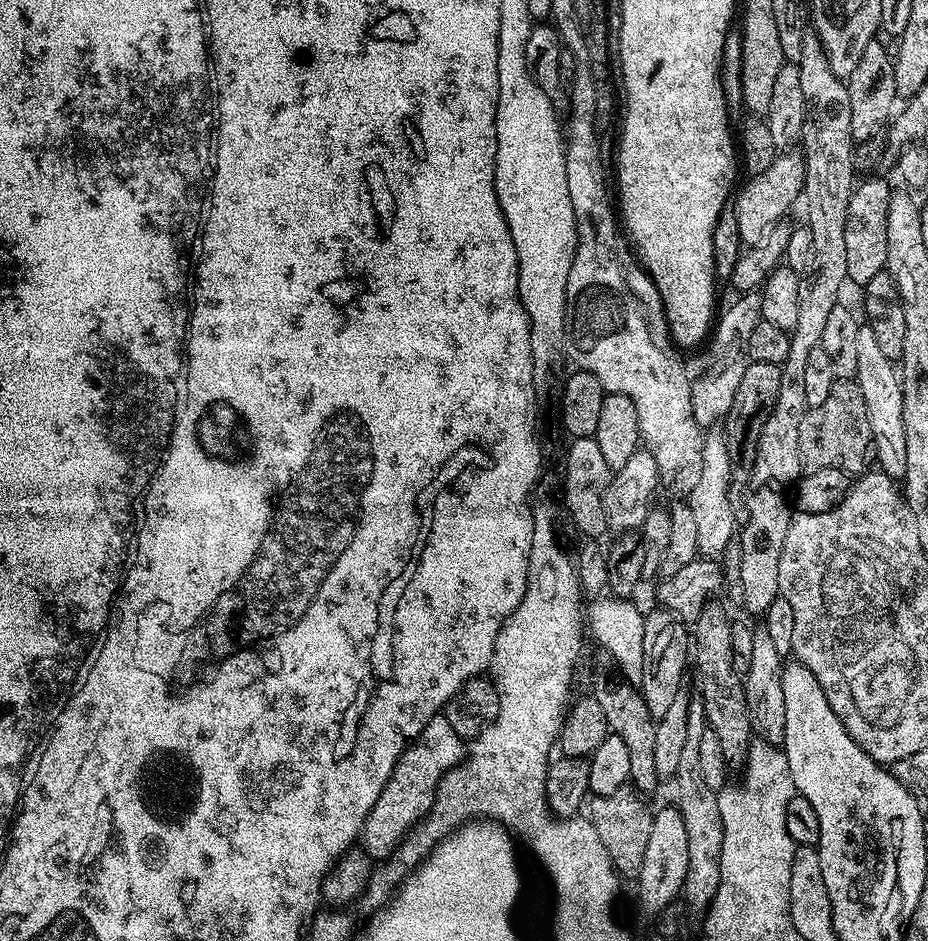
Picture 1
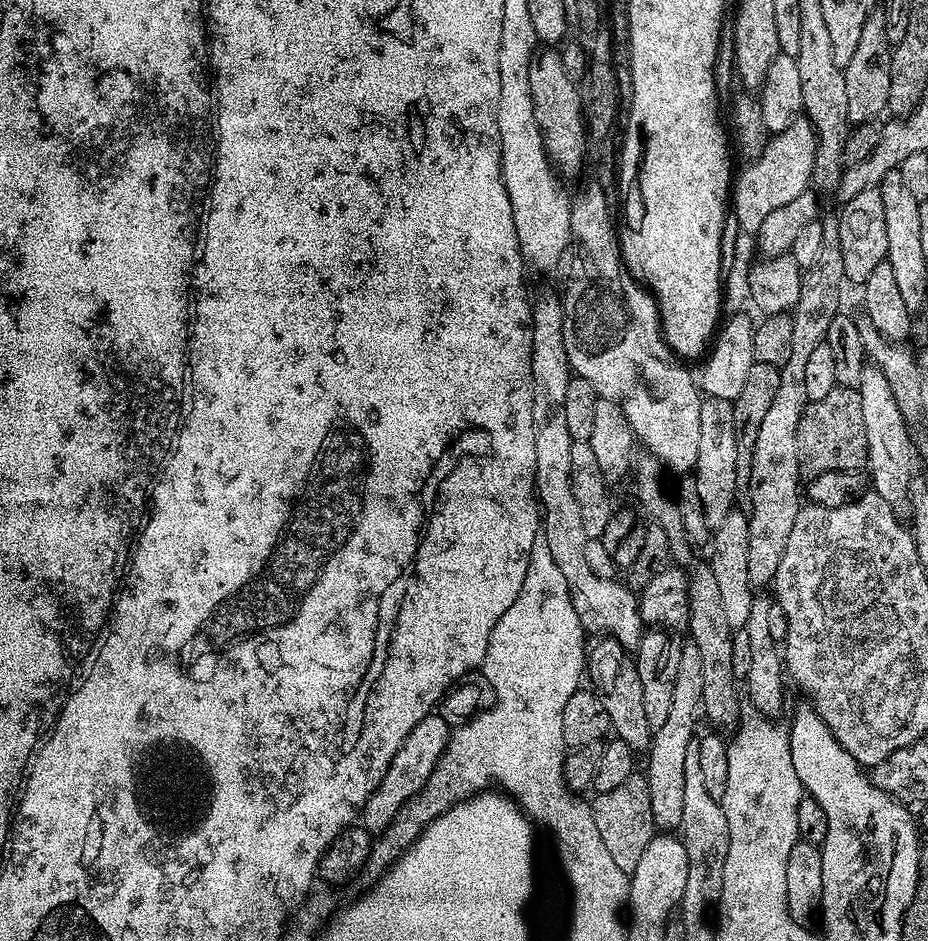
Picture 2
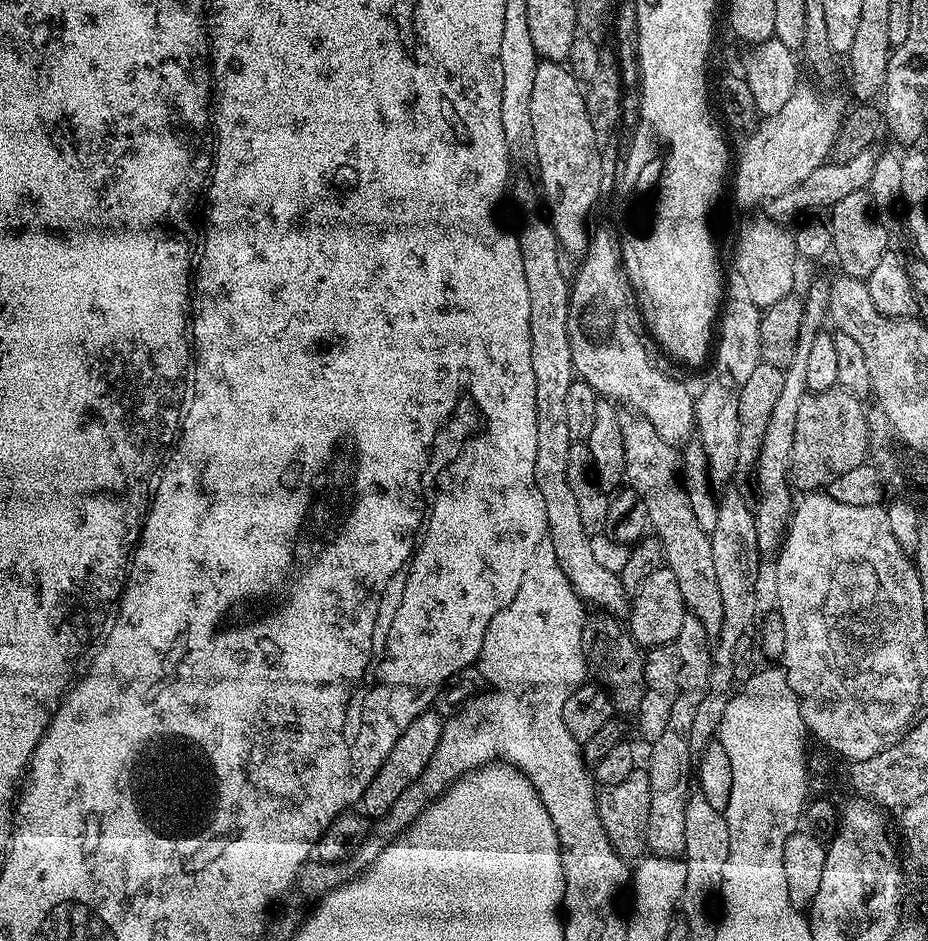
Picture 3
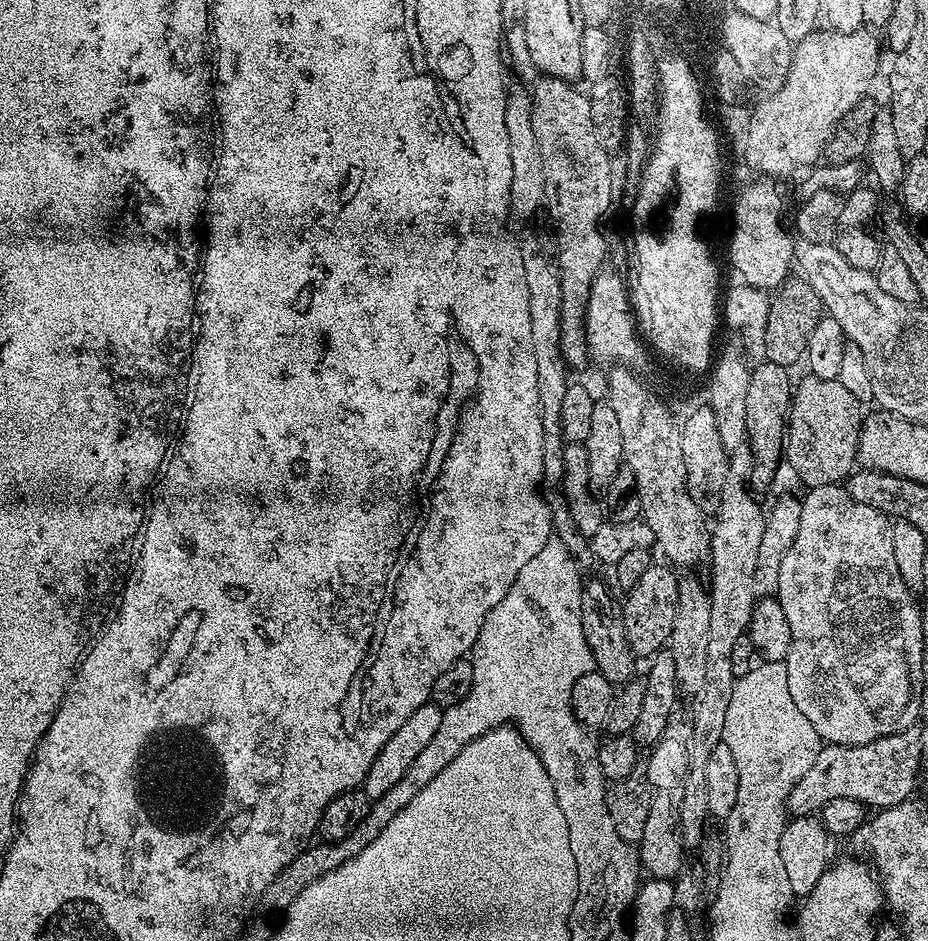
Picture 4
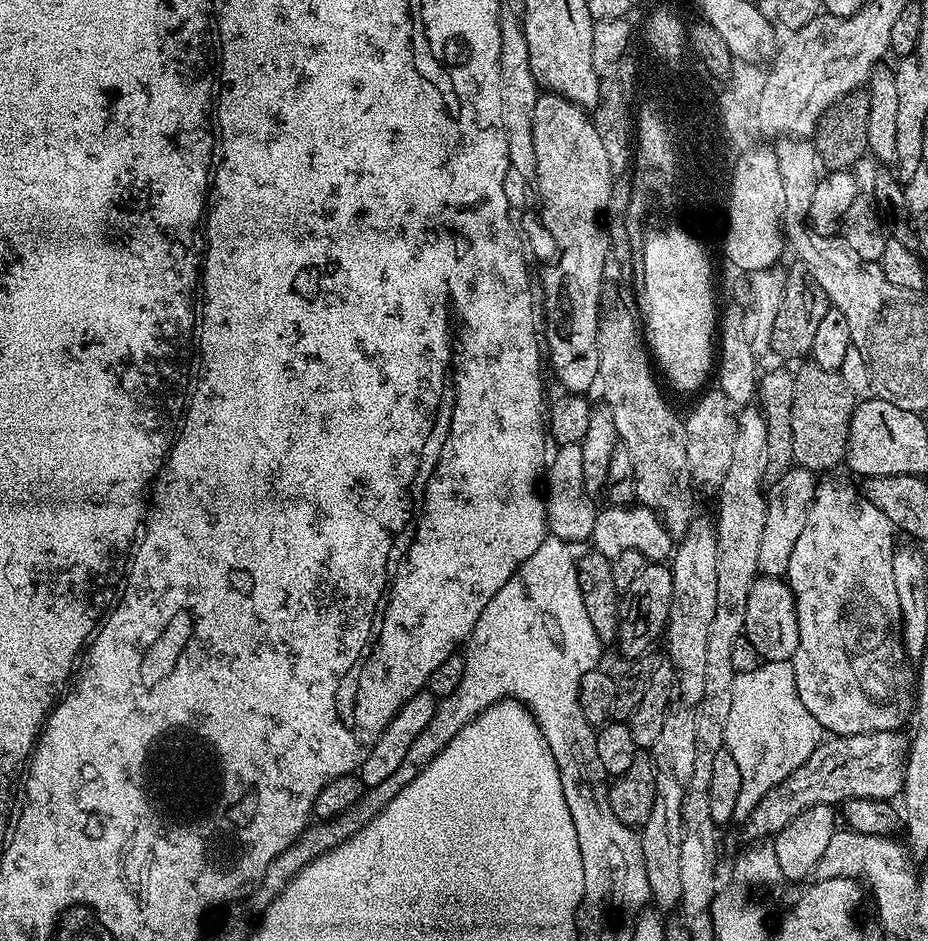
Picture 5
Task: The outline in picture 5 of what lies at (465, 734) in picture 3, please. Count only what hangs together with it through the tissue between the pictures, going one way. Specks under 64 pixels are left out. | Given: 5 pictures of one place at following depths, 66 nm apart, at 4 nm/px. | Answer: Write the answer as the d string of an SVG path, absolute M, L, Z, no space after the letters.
M545 535L538 550L534 550L534 554L530 554L530 558L526 558L526 562L522 562L522 566L510 577L506 586L502 586L502 590L498 590L498 594L494 594L494 598L490 598L486 610L482 610L474 630L468 635L467 641L463 645L464 673L462 682L458 682L458 690L454 690L454 694L443 697L437 703L434 718L430 718L430 726L426 726L426 730L422 730L422 734L418 734L418 738L414 738L406 758L402 758L402 766L398 766L398 770L394 770L394 774L390 774L390 778L386 782L374 786L362 809L363 815L368 815L368 818L379 817L380 811L406 785L414 782L418 773L422 772L426 765L431 764L433 758L477 714L485 712L491 704L497 704L499 700L509 698L519 700L521 704L527 706L532 713L536 727L548 735L556 759L559 761L559 769L561 769L558 774L559 791L566 802L568 802L568 792L564 792L564 776L576 776L576 772L580 772L580 776L588 776L588 780L596 780L596 772L592 772L592 768L588 768L588 764L596 764L598 752L592 752L592 744L588 744L588 730L592 725L586 722L580 709L580 683L584 675L597 667L602 653L602 643L594 626L590 624L585 603L582 602L582 593L578 588L578 574L576 573L577 557L572 556L572 552L574 552L573 545L559 540L557 536Z

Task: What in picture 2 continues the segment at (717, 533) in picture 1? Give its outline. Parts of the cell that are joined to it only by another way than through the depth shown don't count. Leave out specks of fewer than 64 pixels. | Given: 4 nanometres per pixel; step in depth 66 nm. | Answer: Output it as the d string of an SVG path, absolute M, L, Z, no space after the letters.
M709 396L701 399L700 441L698 441L698 462L694 469L698 498L702 498L702 510L706 510L709 529L721 526L727 515L734 510L736 500L736 471L738 470L738 446L734 442L734 410L731 400Z

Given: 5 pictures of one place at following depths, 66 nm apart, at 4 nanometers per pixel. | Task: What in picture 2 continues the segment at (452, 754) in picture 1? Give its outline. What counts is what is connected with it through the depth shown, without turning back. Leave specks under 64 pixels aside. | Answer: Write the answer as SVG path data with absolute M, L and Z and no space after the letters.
M438 714L422 718L422 722L418 722L418 726L410 730L410 734L406 734L386 774L382 774L382 782L378 782L374 794L370 794L364 807L362 819L370 830L383 834L390 826L390 822L394 822L394 818L402 810L405 802L414 798L422 790L422 786L426 786L430 774L434 774L434 766L438 766L438 758L442 758L446 750L449 735L450 726Z

